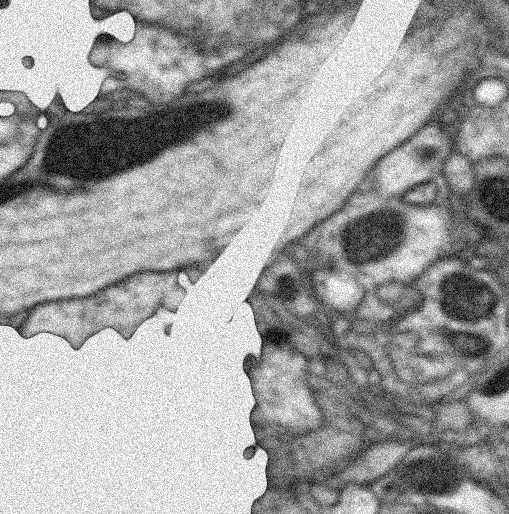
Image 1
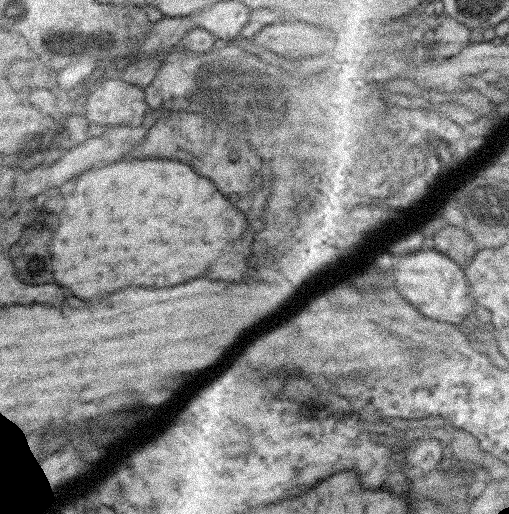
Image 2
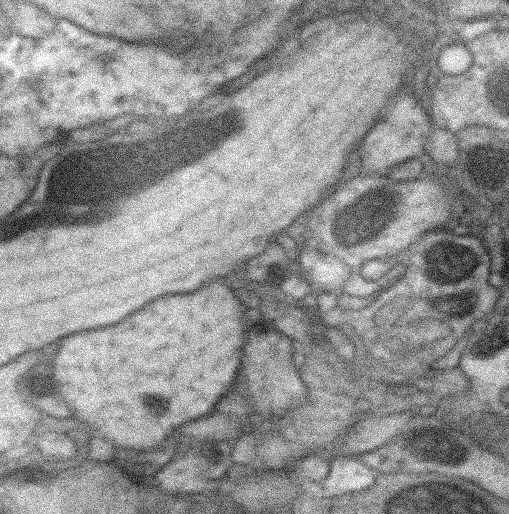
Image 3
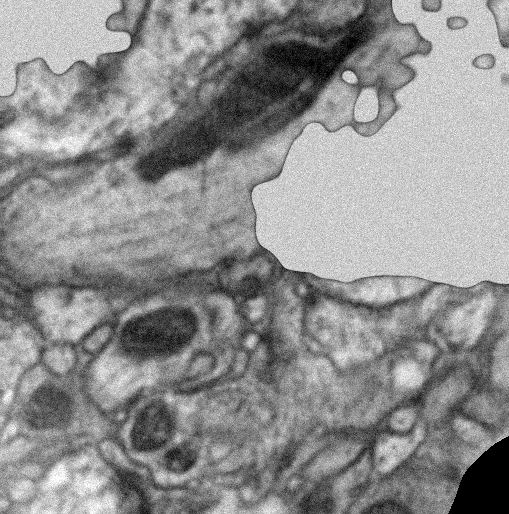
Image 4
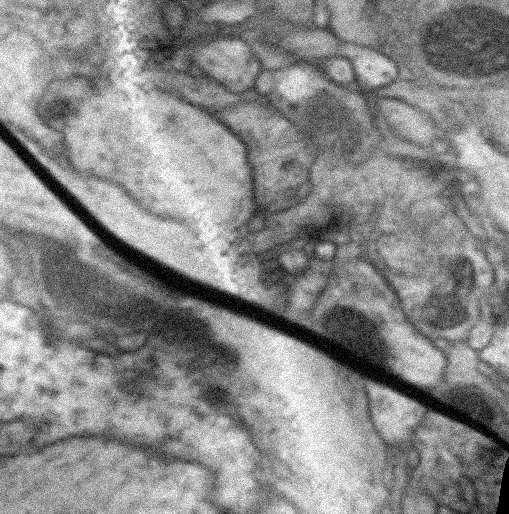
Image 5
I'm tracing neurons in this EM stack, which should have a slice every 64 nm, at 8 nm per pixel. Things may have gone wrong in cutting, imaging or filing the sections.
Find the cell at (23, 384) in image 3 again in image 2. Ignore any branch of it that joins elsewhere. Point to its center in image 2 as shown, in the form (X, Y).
(33, 263)

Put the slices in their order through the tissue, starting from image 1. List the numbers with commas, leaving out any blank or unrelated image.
1, 3, 4, 5, 2

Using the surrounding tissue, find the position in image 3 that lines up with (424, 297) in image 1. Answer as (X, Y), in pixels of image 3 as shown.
(406, 268)

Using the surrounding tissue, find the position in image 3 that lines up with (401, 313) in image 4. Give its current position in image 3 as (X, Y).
(223, 412)

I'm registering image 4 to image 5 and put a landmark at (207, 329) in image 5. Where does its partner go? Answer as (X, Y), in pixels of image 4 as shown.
(184, 162)

